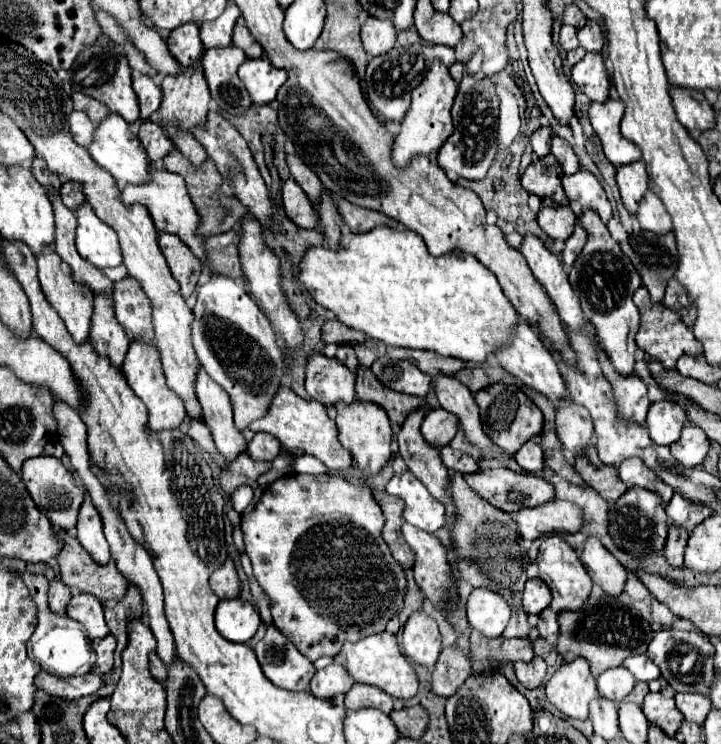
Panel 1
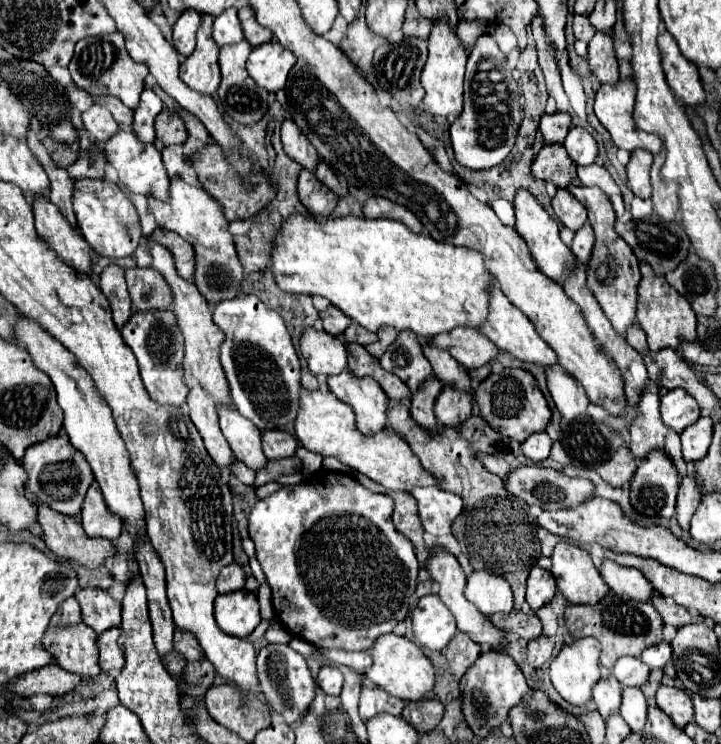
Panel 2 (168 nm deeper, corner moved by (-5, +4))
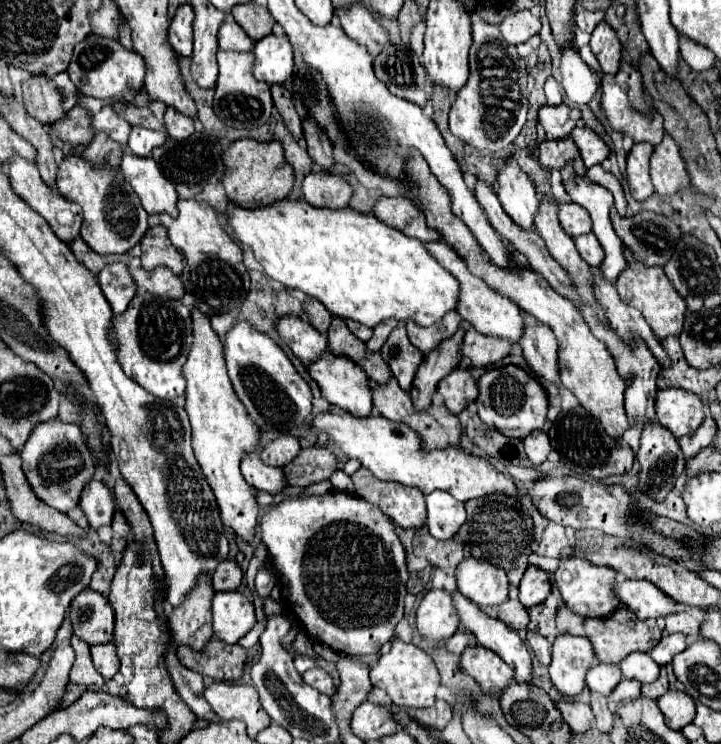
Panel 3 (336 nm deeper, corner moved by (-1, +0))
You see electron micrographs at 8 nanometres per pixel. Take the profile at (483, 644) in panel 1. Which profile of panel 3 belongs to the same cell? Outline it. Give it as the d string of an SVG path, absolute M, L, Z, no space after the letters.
M507 598L503 604L499 606L491 606L491 608L483 608L489 616L503 620L509 628L513 630L527 630L529 624L529 616L527 616L527 608L519 602L519 600L511 600Z

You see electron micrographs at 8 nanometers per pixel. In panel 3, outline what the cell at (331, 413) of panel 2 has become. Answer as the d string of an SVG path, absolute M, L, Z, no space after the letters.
M325 412L319 414L313 422L313 432L325 432L329 438L333 438L339 448L349 456L361 460L361 464L371 470L381 480L393 480L405 486L415 486L423 494L429 494L433 490L445 490L453 498L467 502L473 498L483 498L489 494L503 494L507 498L519 500L521 494L515 486L515 482L497 472L487 458L475 456L465 452L459 446L449 448L433 448L427 450L421 444L421 438L413 428L401 422L391 422L383 416L367 416L367 418L355 418L351 414L341 412Z

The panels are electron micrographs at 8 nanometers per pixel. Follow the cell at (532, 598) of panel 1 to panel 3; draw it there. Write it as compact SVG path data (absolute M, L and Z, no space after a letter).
M529 566L519 584L519 600L523 606L535 606L543 602L551 592L549 574L537 566Z

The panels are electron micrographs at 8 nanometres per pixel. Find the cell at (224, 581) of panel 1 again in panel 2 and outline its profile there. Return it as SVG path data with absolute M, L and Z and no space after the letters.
M237 562L225 566L217 578L217 592L219 594L227 594L227 592L235 592L241 590L245 586L245 572L241 570L241 566Z

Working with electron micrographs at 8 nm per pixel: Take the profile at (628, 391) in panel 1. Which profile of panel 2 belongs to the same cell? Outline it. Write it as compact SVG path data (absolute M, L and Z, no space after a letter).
M575 266L575 272L573 272L573 280L569 284L565 284L565 294L581 308L581 314L595 338L595 342L599 344L601 352L605 356L611 358L611 362L617 366L617 370L621 372L623 376L623 382L627 388L633 388L637 392L637 396L645 390L645 384L647 384L647 368L643 364L643 358L639 356L639 352L635 352L623 336L617 336L617 332L613 332L613 326L609 324L609 320L605 320L605 314L601 312L601 306L597 304L597 300L593 300L593 296L589 296L589 290L585 288L585 266Z

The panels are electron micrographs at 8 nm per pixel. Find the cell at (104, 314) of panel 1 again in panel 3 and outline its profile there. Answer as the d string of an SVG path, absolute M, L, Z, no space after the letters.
M121 262L117 264L107 264L99 276L97 276L97 282L107 298L107 302L111 304L111 310L113 314L121 314L125 312L127 304L131 302L131 298L135 296L135 280L131 278L129 274L129 268Z

